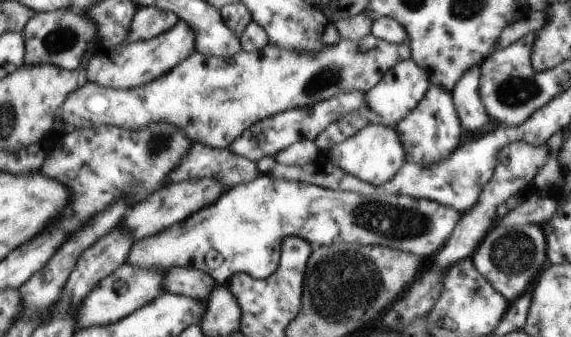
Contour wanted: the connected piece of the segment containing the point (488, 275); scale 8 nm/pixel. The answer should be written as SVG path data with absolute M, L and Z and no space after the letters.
M538 224L519 226L496 226L484 236L471 259L476 270L488 280L495 290L504 296L508 302L514 302L551 266L548 256L547 234Z

